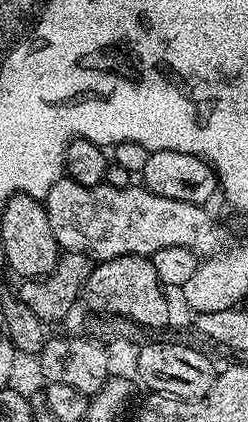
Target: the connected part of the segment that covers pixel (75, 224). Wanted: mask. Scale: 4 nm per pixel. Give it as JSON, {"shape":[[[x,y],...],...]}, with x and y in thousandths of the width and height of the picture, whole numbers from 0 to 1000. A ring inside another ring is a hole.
{"shape":[[[262,415],[202,443],[169,483],[194,502],[202,547],[218,547],[230,583],[282,600],[339,600],[387,623],[476,614],[492,604],[609,611],[613,600],[653,595],[653,585],[750,585],[782,595],[794,609],[835,614],[907,597],[927,581],[915,547],[835,505],[843,498],[827,488],[734,481],[718,472],[669,472],[653,462],[621,462],[601,448],[548,434],[528,434],[500,448],[423,434],[363,443],[335,441]]]}

